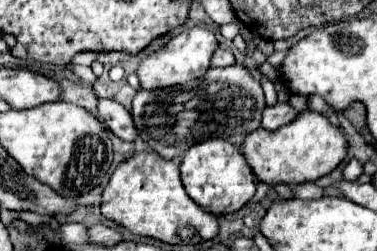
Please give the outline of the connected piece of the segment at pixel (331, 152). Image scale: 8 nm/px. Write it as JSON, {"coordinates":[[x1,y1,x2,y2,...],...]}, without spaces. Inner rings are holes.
{"coordinates":[[301,112,297,120,281,126,279,130,253,130,251,134,245,136,241,144,243,156,253,170,253,174,269,184,303,184,303,182,313,182,329,172,333,172,345,158,347,154,347,142,345,134,335,128,325,116,317,112]]}

